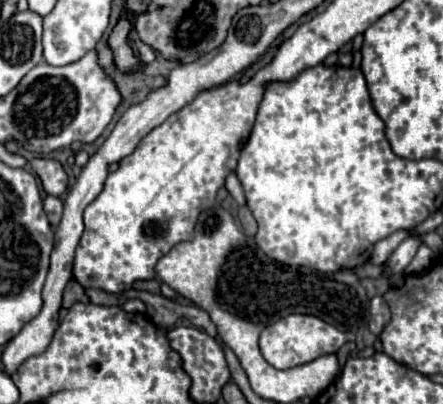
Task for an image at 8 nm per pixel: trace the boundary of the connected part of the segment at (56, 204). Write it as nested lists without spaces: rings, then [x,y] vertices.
[[[47,196],[45,198],[45,212],[47,212],[47,218],[51,222],[51,226],[57,226],[59,220],[61,220],[61,212],[63,212],[63,202],[55,196]]]

